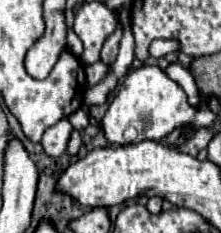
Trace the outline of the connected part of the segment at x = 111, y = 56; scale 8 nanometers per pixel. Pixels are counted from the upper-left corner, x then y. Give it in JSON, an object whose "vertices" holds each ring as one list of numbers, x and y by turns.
{"vertices":[[118,26,118,28,116,28,116,32,110,36,110,40,106,40,106,42,104,42,104,48,102,48,102,62,112,64,112,62,116,60,120,38,122,38,122,26]]}

